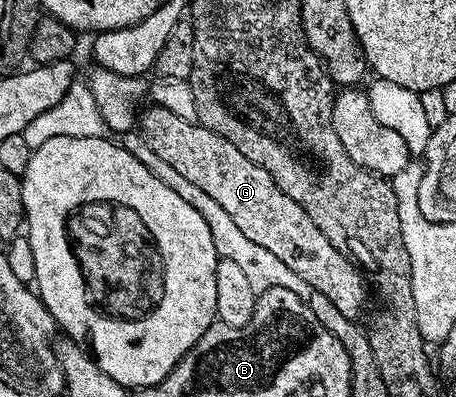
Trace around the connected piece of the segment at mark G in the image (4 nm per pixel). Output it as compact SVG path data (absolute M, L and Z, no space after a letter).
M151 104L148 107L138 115L137 126L147 139L149 148L157 152L165 164L173 164L185 180L197 184L205 196L217 200L249 240L261 244L261 248L269 248L269 252L293 268L293 272L297 272L314 293L333 300L337 312L358 319L359 313L367 306L368 279L346 254L329 244L325 232L309 220L305 208L301 208L297 200L285 196L273 176L269 176L261 164L253 164L253 160L249 160L245 152L240 152L237 144L229 144L225 136L200 126L198 121L185 120L163 106Z

